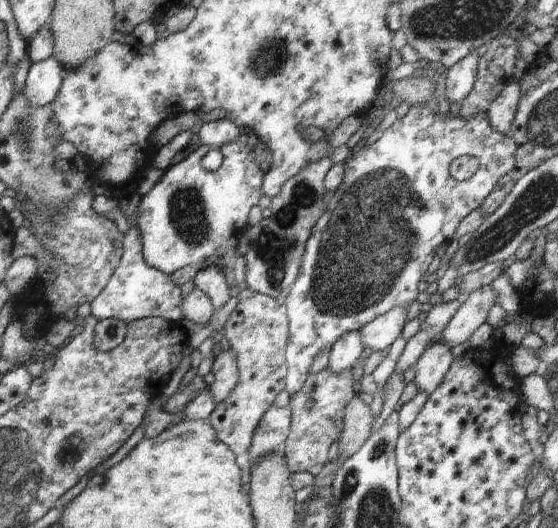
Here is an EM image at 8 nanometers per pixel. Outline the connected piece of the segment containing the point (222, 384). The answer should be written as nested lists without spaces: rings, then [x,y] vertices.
[[[231,349],[222,350],[212,364],[215,382],[209,386],[213,399],[222,402],[231,393],[240,376],[236,353]]]

